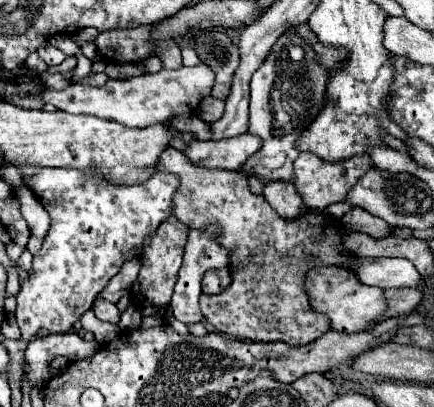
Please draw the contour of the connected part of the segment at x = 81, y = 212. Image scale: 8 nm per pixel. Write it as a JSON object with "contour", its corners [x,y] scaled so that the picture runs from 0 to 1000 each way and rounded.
{"contour":[[[76,410],[76,430],[58,440],[62,459],[94,494],[118,528],[118,558],[99,592],[99,607],[76,631],[81,676],[71,676],[39,725],[39,799],[53,833],[71,838],[94,808],[118,818],[150,818],[164,799],[210,759],[219,730],[242,710],[288,641],[320,631],[339,577],[357,572],[362,558],[399,528],[399,479],[412,464],[412,430],[362,420],[348,440],[320,455],[265,455],[219,420],[145,415],[145,410]]]}

